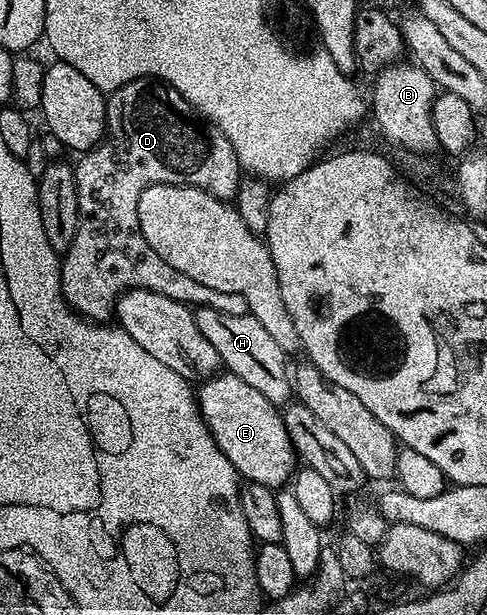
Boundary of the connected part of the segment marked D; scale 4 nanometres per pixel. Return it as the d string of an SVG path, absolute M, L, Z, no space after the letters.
M137 78L120 88L116 88L106 99L106 135L93 150L85 151L79 162L73 163L76 184L76 196L79 200L79 223L76 225L76 236L61 259L62 296L75 314L95 322L105 323L106 318L115 313L118 297L128 290L151 290L160 292L177 302L185 302L191 308L210 306L220 313L247 313L244 296L216 292L216 288L204 288L196 284L192 276L176 272L144 240L140 232L138 205L140 192L156 184L176 184L200 188L212 196L223 200L234 200L237 196L238 183L244 177L244 171L238 165L238 157L228 144L224 132L207 124L188 105L184 96L176 92L166 82L157 78Z

